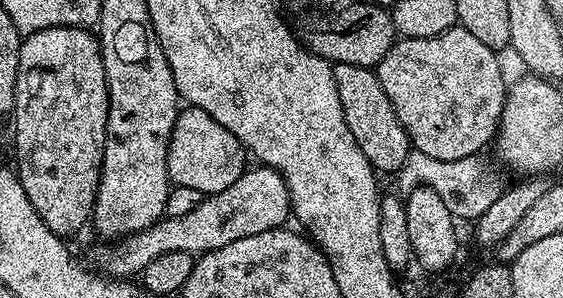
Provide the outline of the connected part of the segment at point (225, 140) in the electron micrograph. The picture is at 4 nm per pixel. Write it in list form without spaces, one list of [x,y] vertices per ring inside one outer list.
[[[185,107],[178,112],[167,155],[167,171],[173,185],[195,187],[195,191],[203,195],[222,193],[235,183],[235,179],[245,174],[245,157],[247,150],[241,146],[239,139],[235,139],[223,123],[215,123],[207,111]]]

